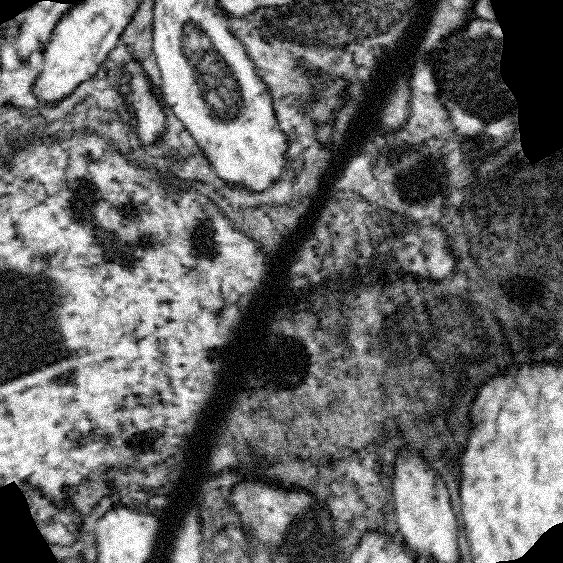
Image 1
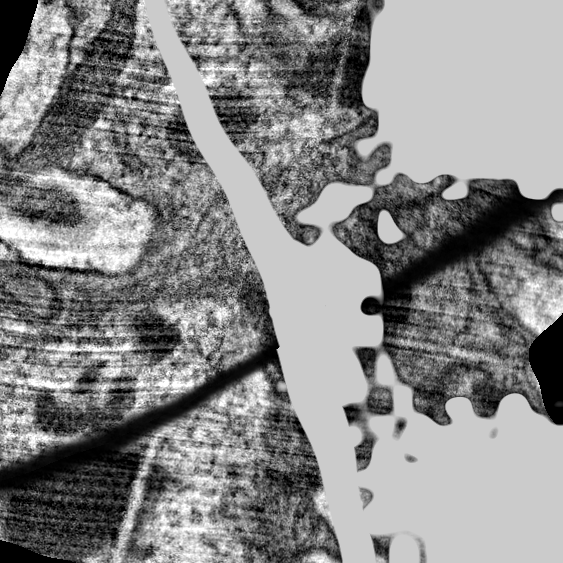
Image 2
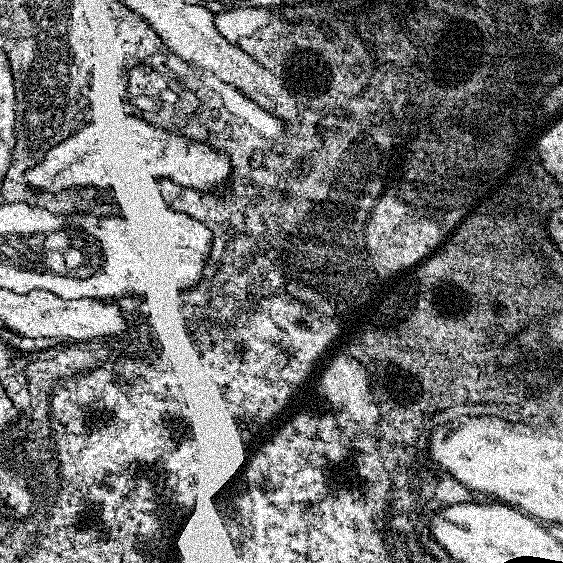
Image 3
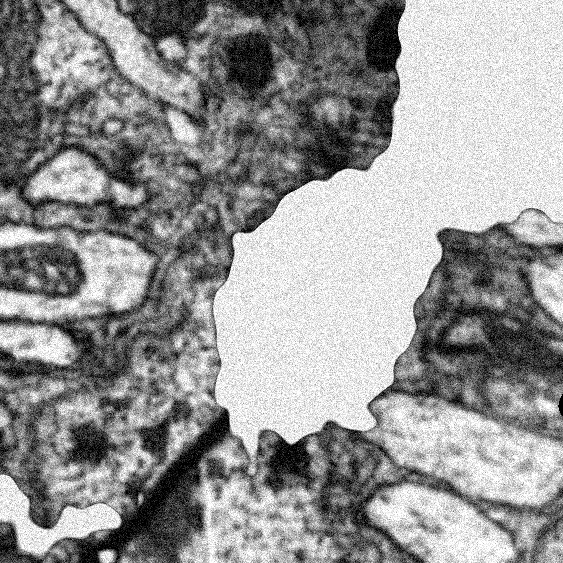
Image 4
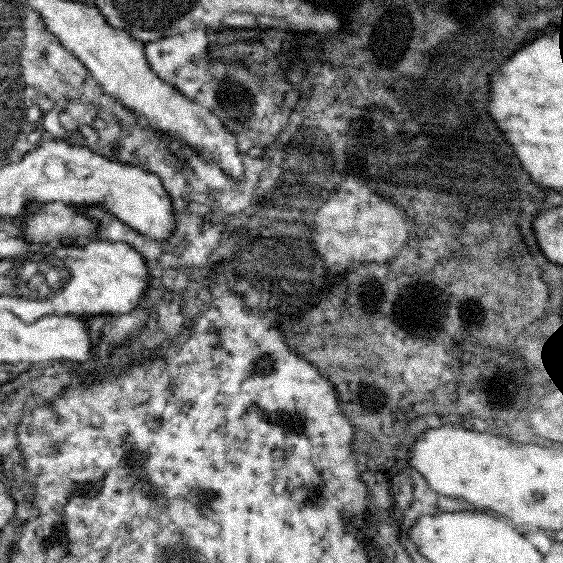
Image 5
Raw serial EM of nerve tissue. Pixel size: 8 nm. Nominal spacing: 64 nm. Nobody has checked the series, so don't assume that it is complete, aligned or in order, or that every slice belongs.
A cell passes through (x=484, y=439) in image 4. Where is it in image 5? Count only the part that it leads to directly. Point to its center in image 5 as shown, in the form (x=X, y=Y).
(x=532, y=486)

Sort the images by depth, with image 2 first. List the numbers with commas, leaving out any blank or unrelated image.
2, 1, 4, 3, 5

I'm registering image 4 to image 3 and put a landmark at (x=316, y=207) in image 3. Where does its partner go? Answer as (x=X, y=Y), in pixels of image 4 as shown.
(x=271, y=198)

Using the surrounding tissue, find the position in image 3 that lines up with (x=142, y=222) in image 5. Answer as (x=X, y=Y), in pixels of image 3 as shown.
(x=211, y=194)

